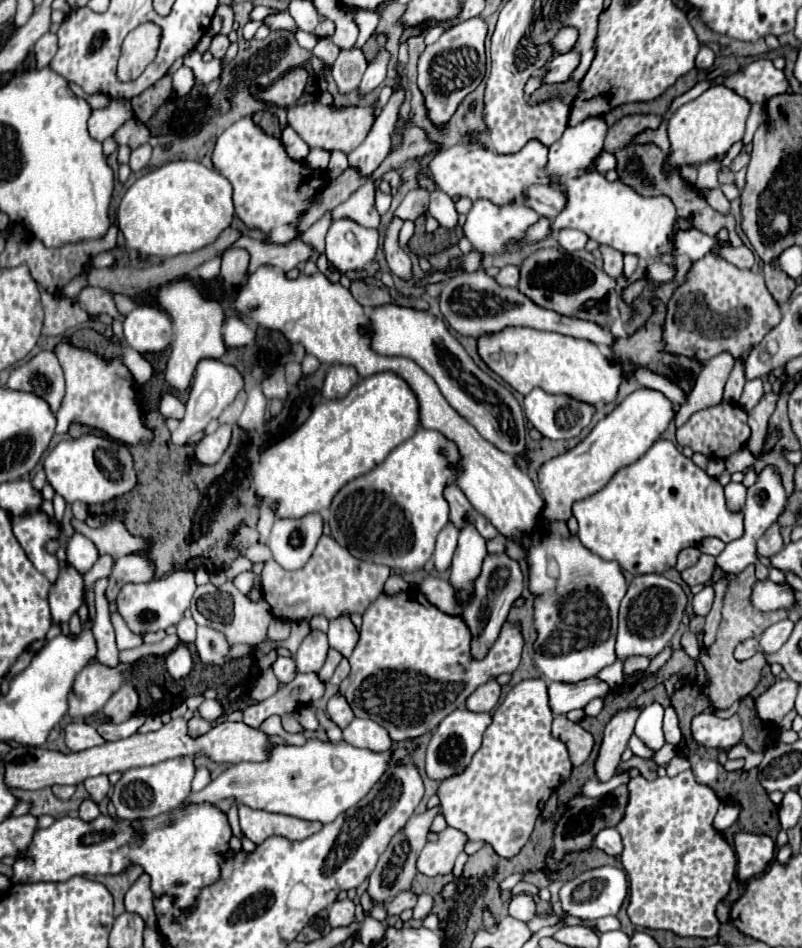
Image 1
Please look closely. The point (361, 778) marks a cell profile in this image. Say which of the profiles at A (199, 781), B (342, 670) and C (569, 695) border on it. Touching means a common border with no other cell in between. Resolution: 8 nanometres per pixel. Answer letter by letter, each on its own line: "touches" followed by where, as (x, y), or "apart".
A: touches (201, 789)
B: apart
C: apart

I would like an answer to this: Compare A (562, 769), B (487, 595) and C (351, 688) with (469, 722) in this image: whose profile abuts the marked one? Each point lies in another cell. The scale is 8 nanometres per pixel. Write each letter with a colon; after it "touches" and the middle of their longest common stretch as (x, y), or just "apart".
A: touches (473, 755)
B: apart
C: touches (447, 715)

